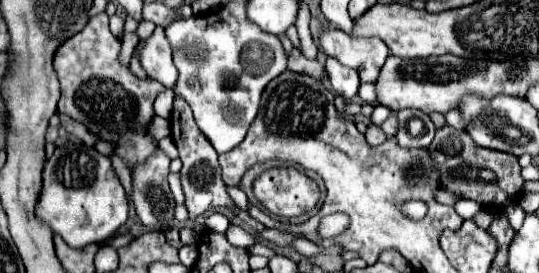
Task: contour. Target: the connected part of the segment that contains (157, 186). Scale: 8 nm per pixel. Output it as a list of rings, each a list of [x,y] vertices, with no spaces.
[[[161,147],[151,153],[143,165],[135,165],[131,169],[133,179],[133,203],[143,225],[151,225],[155,229],[169,229],[173,225],[173,209],[175,199],[171,195],[167,175],[169,175],[171,159],[161,151]]]

